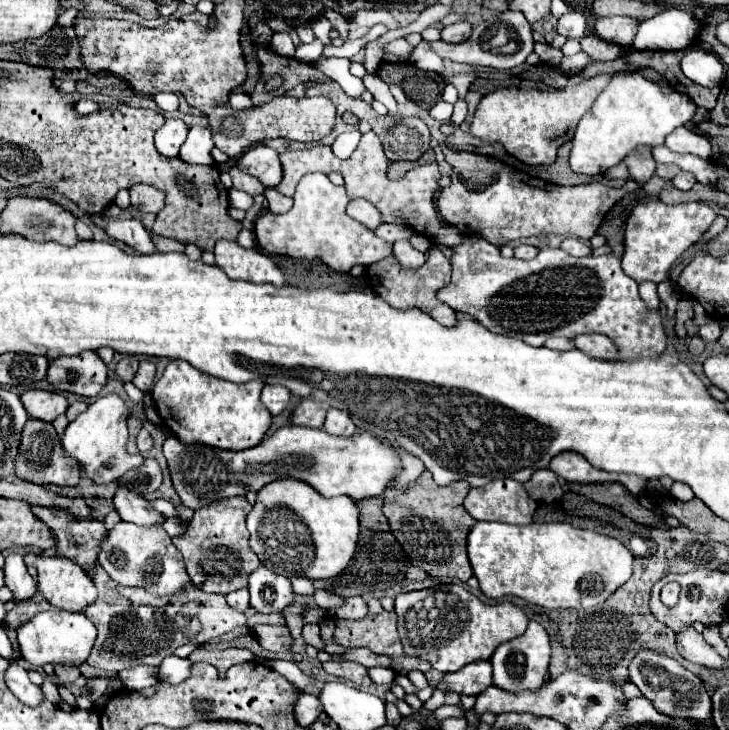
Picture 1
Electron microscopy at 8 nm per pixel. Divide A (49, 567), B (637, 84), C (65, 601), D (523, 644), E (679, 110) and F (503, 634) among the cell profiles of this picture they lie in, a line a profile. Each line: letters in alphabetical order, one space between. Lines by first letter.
A C
B E
D
F

